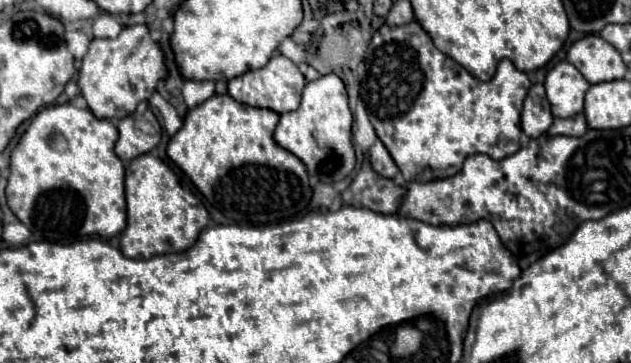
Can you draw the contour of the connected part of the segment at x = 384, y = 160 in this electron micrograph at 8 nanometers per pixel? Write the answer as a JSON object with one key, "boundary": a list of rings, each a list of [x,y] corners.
{"boundary":[[[376,141],[376,143],[370,147],[370,163],[372,163],[372,169],[374,169],[378,175],[382,175],[382,177],[392,179],[392,177],[396,177],[396,173],[398,173],[398,167],[396,167],[396,163],[392,161],[392,157],[390,157],[390,153],[386,151],[386,147],[384,147],[382,141]]]}

